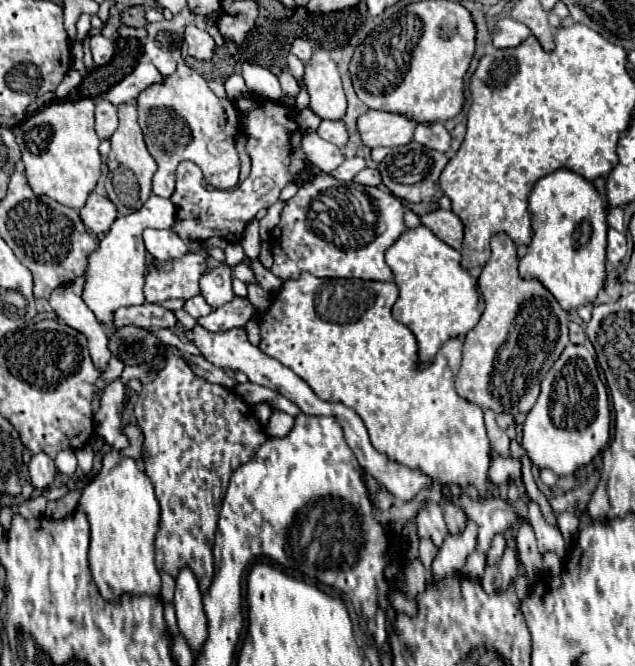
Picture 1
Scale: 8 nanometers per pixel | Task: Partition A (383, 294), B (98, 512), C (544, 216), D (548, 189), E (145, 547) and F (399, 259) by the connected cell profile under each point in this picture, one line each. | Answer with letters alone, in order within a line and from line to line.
A
B E
C D
F

